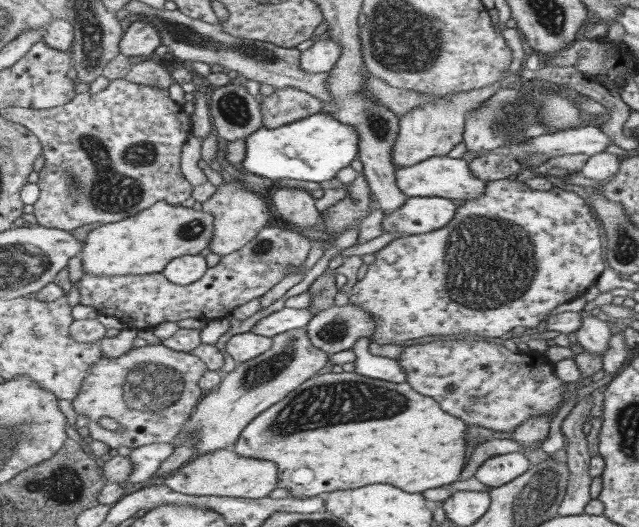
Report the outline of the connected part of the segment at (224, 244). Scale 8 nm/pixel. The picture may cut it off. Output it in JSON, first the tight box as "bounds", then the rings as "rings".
{"bounds":[202,181,274,258],"rings":[[[226,181],[222,186],[215,188],[215,192],[202,203],[202,212],[212,215],[212,239],[207,244],[209,252],[218,254],[221,258],[242,248],[255,235],[266,228],[274,220],[266,207],[266,202],[262,196],[248,192],[240,186],[239,182]]]}

